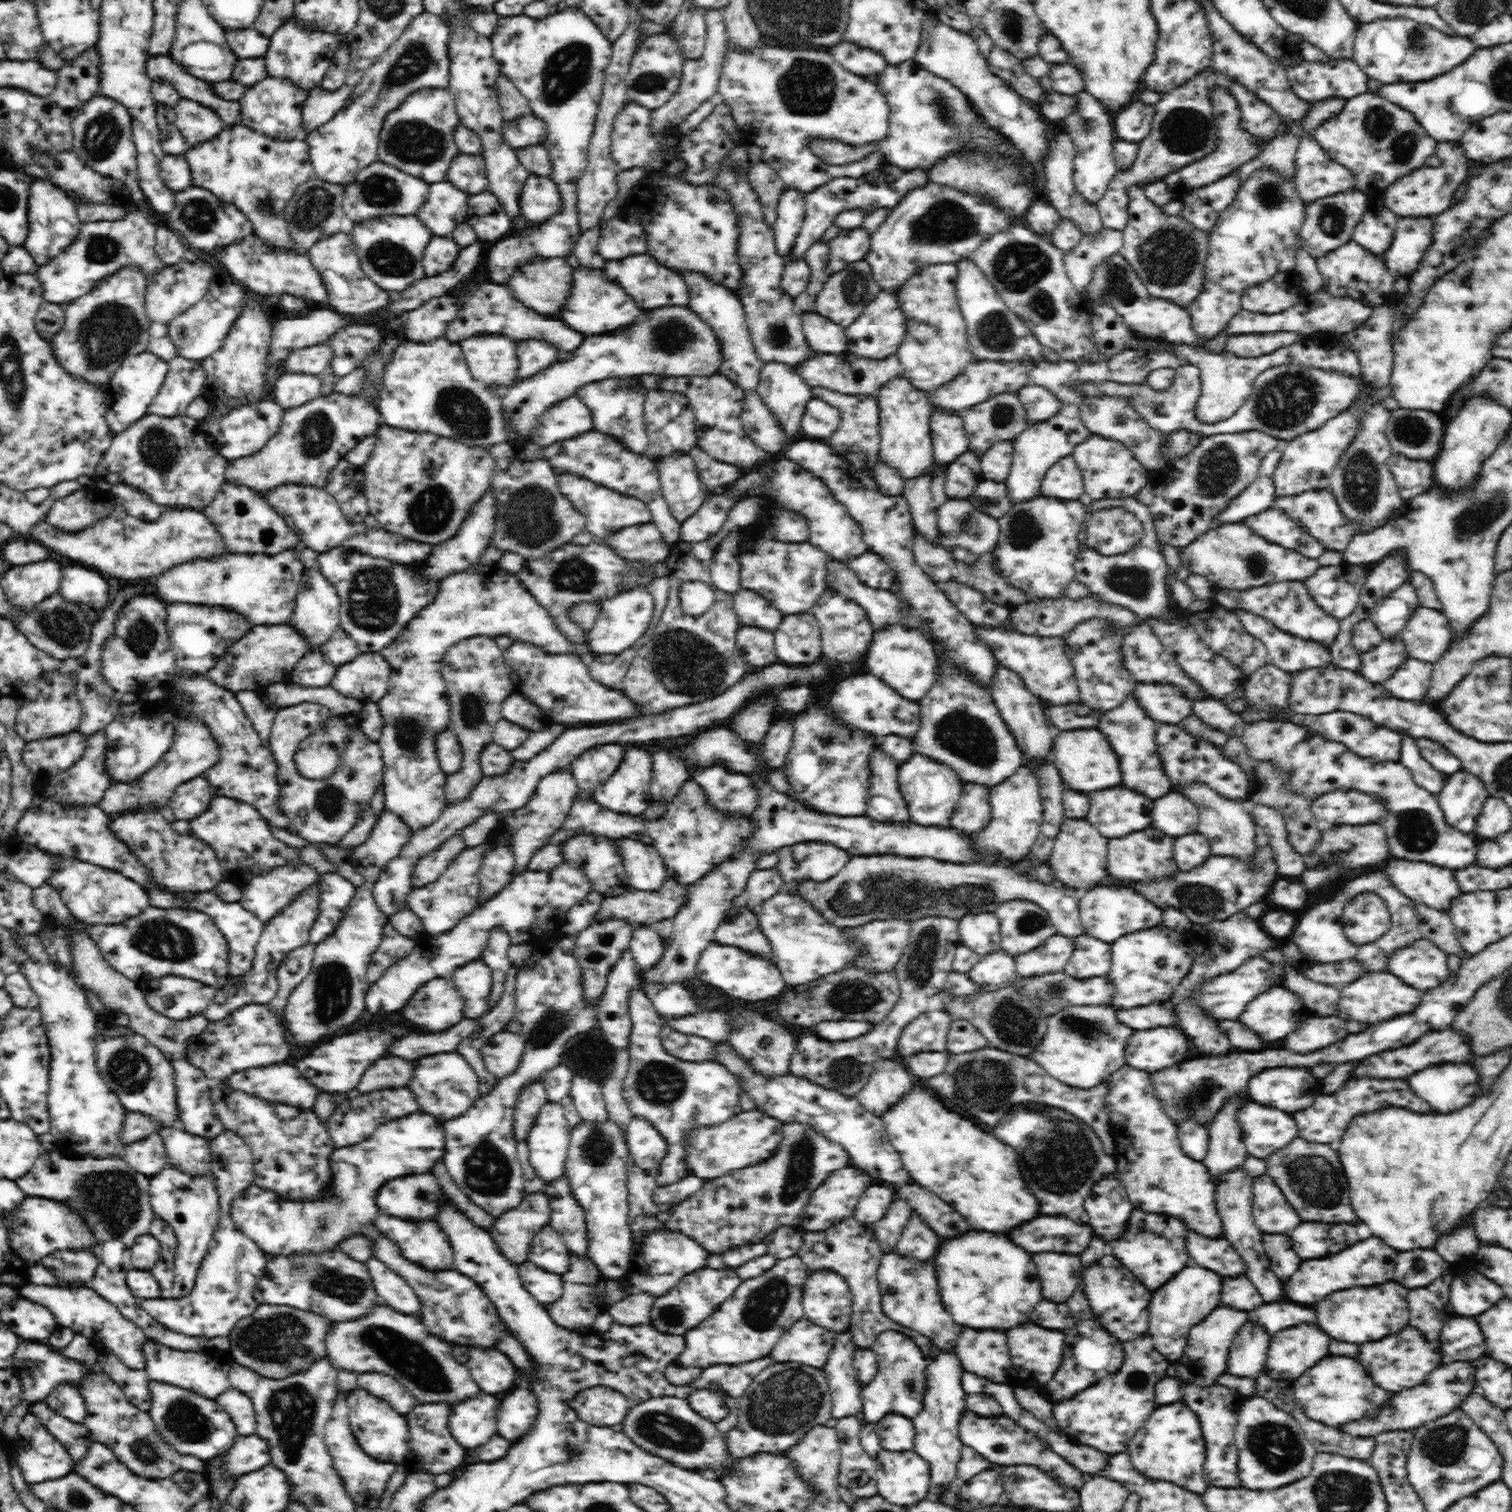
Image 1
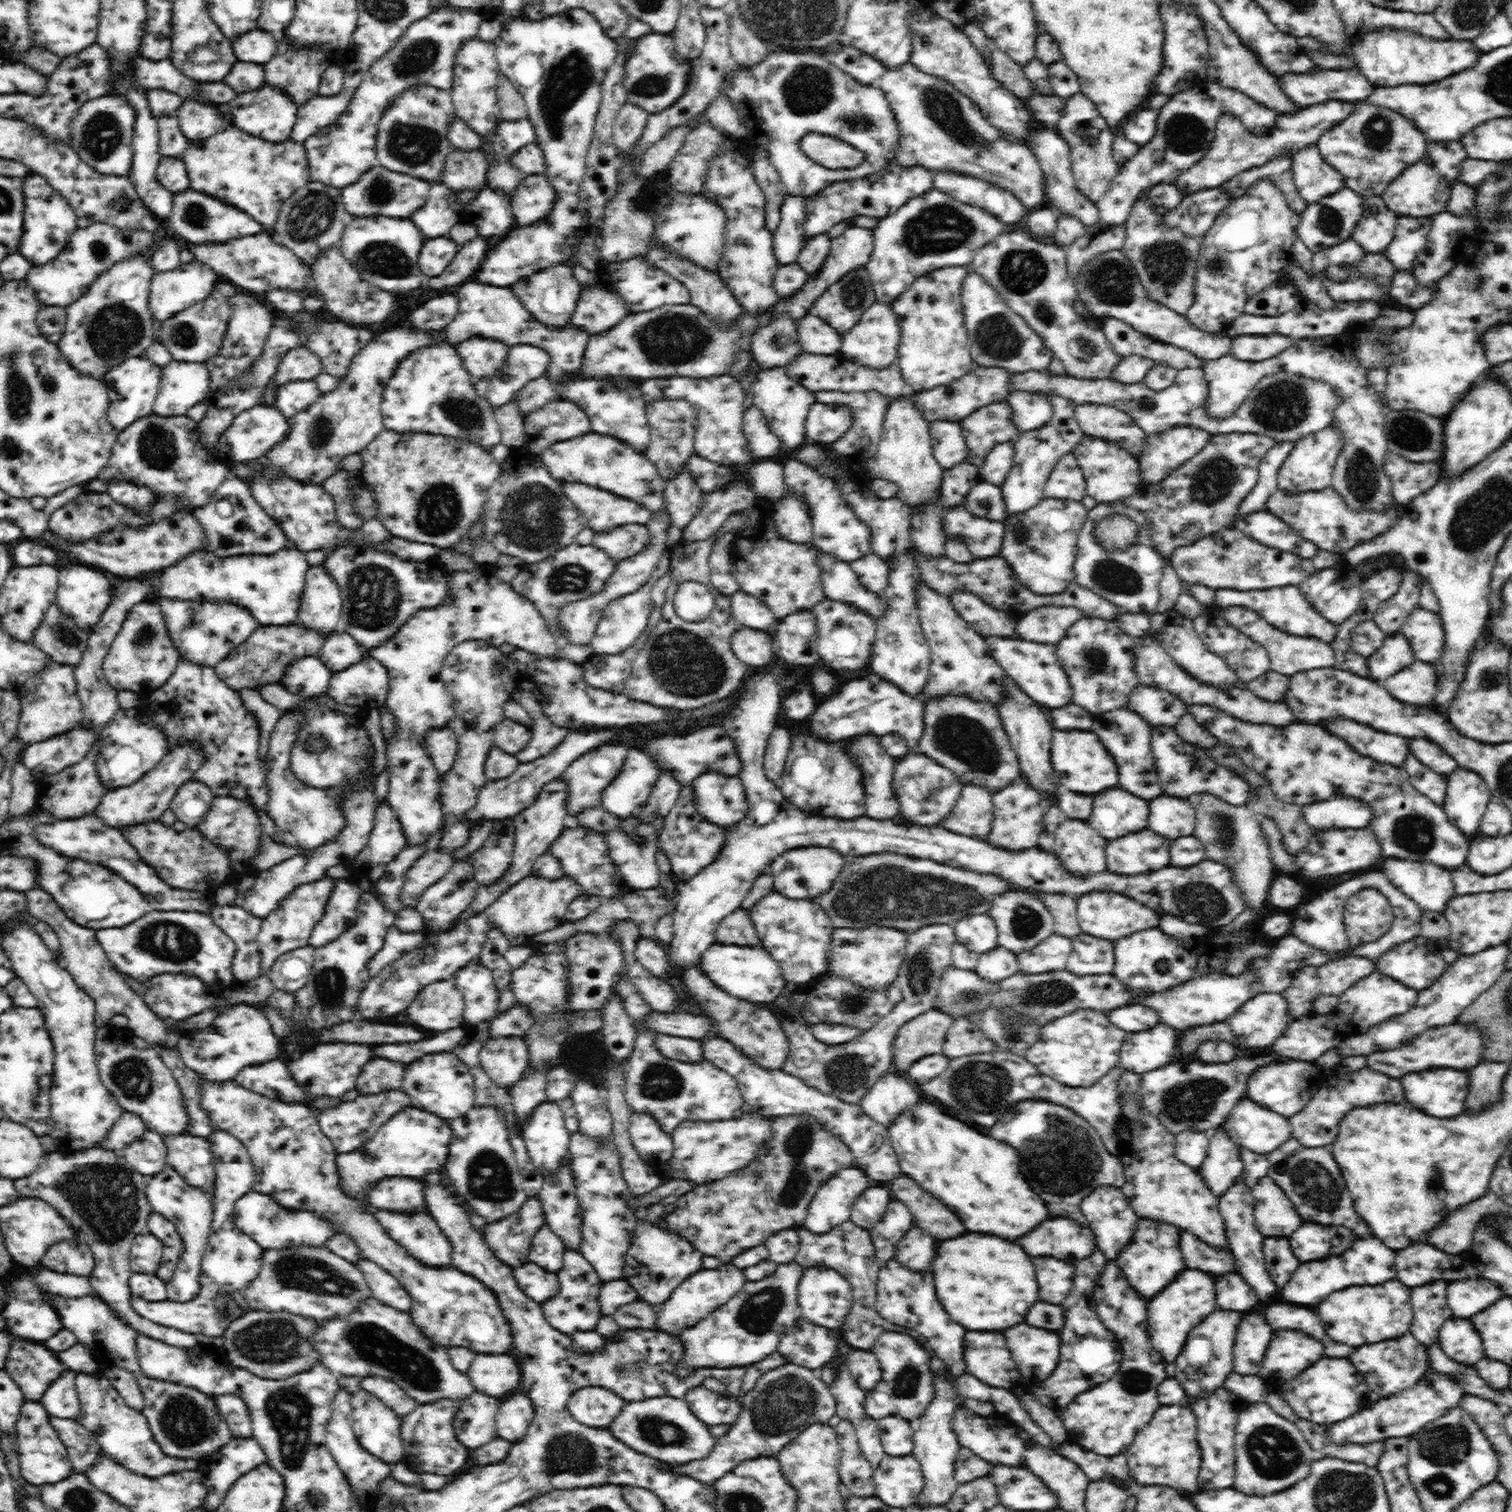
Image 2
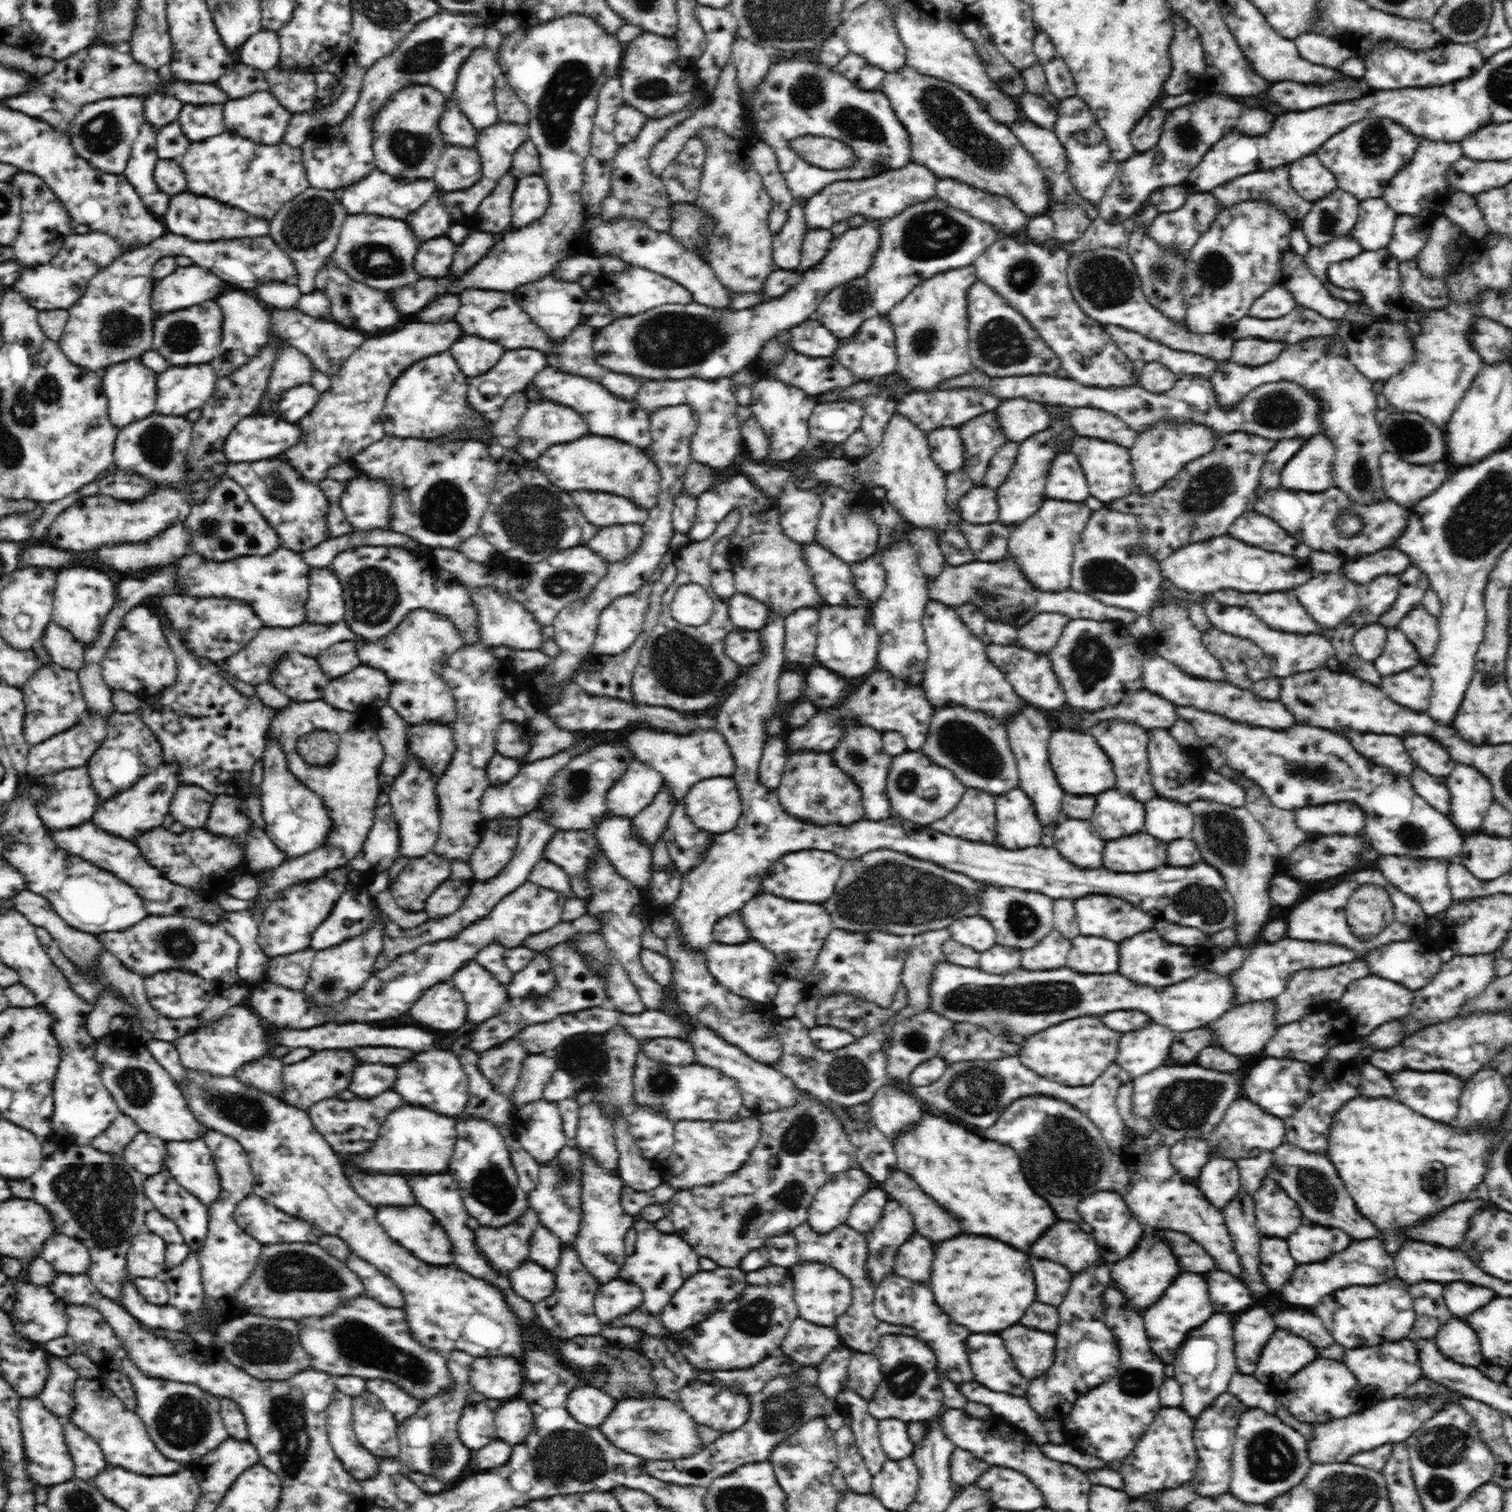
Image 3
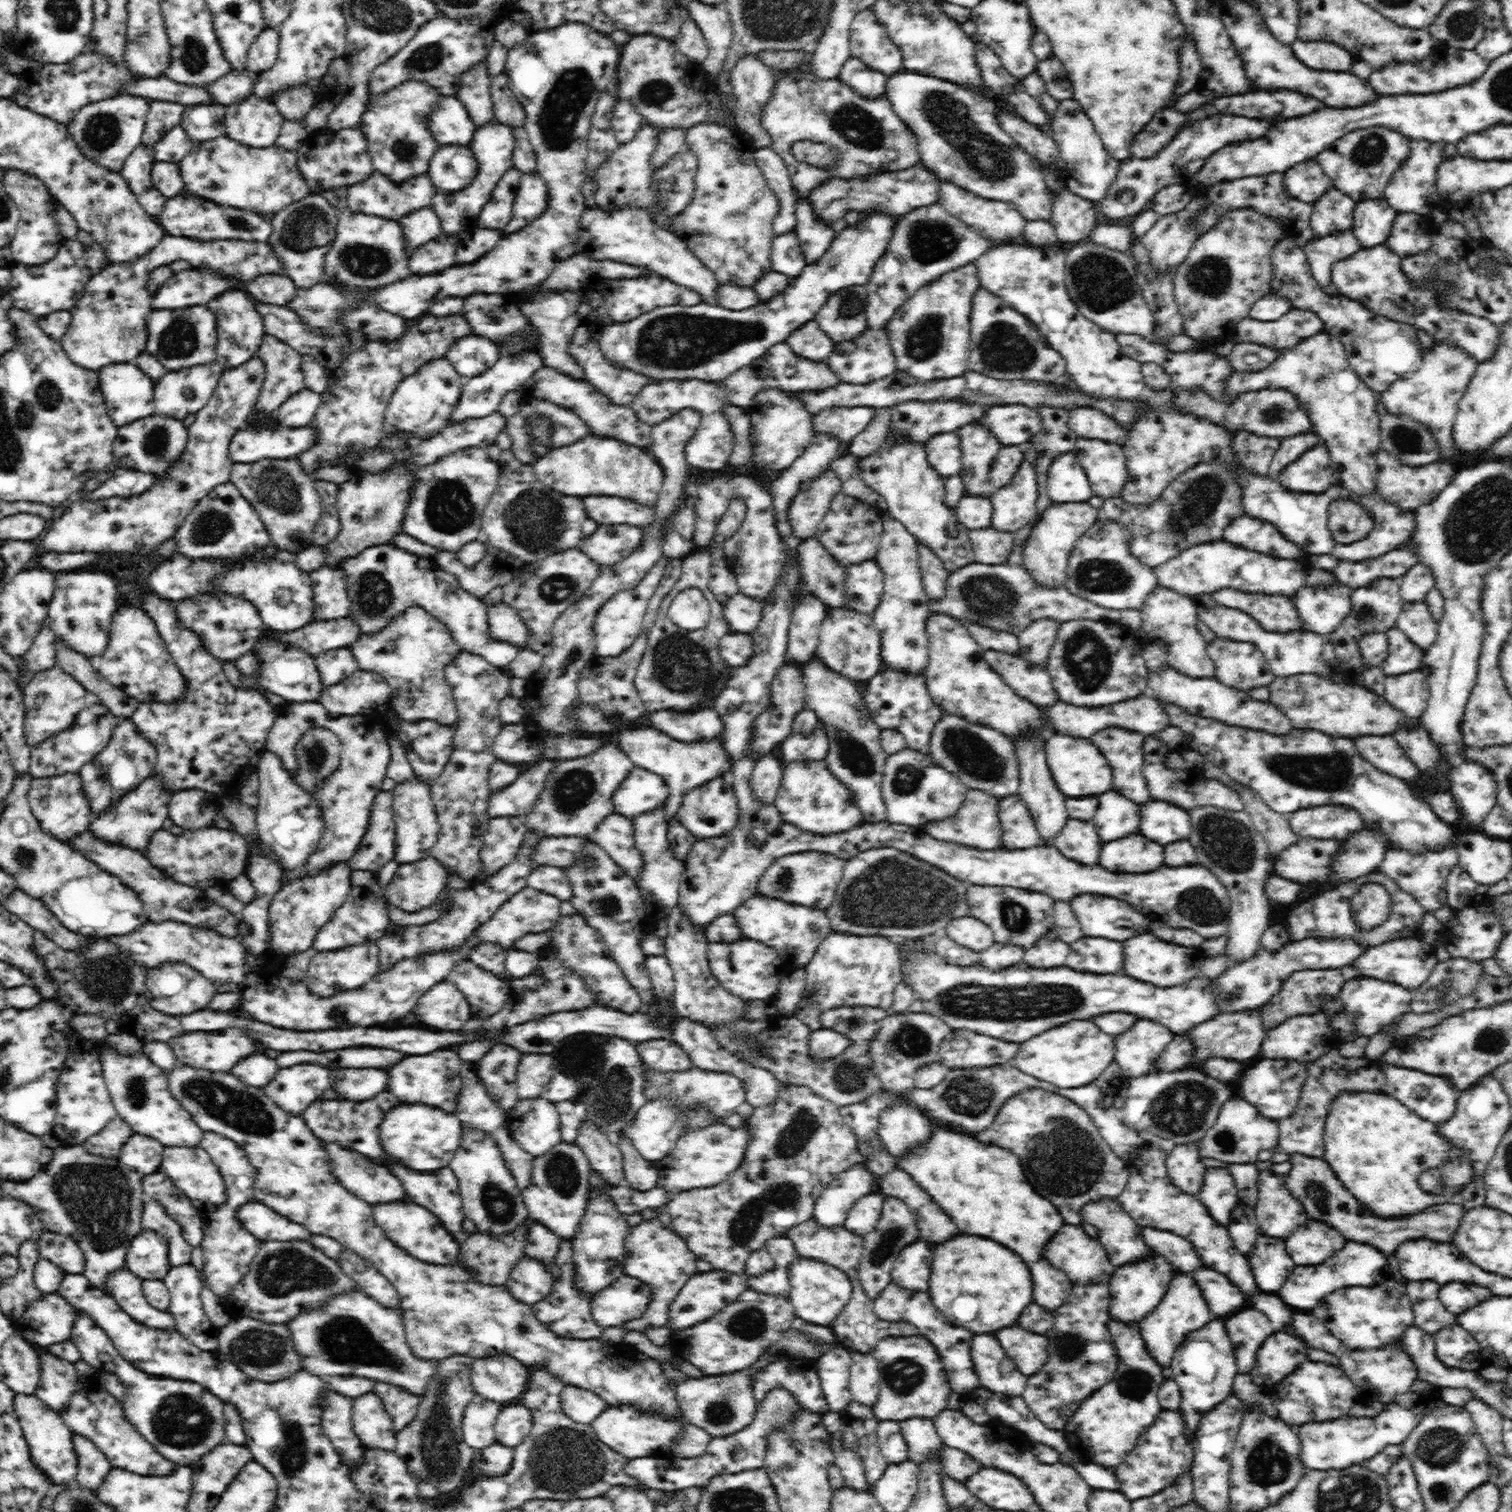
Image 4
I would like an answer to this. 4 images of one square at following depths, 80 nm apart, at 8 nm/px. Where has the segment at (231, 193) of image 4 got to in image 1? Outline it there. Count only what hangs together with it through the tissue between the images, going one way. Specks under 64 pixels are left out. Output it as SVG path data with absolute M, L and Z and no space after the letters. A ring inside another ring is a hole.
M242 124L226 126L220 134L198 145L190 145L184 154L192 175L192 185L204 188L218 196L221 201L238 206L252 222L254 234L265 240L270 248L288 249L295 252L294 239L291 238L284 208L291 200L300 184L314 177L307 142L301 138L290 141L268 138L268 135L256 133Z

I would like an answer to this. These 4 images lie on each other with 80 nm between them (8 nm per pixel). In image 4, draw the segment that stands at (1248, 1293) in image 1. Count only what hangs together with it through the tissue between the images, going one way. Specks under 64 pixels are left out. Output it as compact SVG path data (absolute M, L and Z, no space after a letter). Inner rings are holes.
M1203 1267L1192 1270L1188 1276L1195 1279L1214 1318L1228 1316L1246 1304L1240 1286L1234 1286L1230 1279L1215 1270Z

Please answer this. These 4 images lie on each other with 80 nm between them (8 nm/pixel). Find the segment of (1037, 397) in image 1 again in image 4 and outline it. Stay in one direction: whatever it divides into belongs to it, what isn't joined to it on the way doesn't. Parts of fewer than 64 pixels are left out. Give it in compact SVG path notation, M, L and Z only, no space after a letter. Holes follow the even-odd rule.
M1020 404L991 406L983 417L970 424L987 428L1004 447L1022 446L1041 430L1041 418L1036 409Z

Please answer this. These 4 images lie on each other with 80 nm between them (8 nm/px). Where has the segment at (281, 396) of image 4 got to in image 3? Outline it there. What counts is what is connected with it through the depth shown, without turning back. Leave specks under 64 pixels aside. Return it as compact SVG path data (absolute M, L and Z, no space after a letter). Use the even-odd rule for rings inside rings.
M286 343L278 344L265 395L278 402L285 391L308 384L313 371L313 363L300 350Z

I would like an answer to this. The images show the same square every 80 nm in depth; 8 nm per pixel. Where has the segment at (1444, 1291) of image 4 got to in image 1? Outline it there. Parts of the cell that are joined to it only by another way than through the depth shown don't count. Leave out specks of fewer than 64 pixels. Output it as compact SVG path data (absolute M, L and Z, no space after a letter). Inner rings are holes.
M1480 1274L1454 1278L1450 1286L1450 1304L1460 1316L1478 1316L1504 1298L1500 1286Z

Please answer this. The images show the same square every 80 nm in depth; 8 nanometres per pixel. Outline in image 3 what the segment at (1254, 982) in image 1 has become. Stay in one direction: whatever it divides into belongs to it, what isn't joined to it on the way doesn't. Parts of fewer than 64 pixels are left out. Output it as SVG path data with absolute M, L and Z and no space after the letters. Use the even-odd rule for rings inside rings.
M948 961L938 962L934 966L931 990L928 993L930 993L928 1010L942 1015L954 1025L968 1023L986 1029L990 1033L1001 1034L1010 1031L1011 1034L1024 1038L1038 1034L1056 1023L1064 1022L1064 1018L1078 1018L1082 1014L1108 1014L1114 1010L1142 1010L1156 1024L1168 1027L1176 1033L1188 1032L1218 1021L1224 1013L1234 1008L1234 1002L1238 1000L1238 991L1235 990L1234 984L1226 976L1208 970L1199 971L1188 981L1178 982L1163 989L1148 990L1148 986L1132 986L1132 982L1128 982L1128 978L1120 974L1080 974L1070 968L1058 968L1048 972L1016 968L1007 974L992 975L980 970L979 967L958 966Z

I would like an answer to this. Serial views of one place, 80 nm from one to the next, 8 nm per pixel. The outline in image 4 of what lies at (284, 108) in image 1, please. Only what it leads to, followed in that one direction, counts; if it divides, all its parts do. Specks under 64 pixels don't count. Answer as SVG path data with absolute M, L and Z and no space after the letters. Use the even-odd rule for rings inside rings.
M250 95L239 103L232 103L225 106L224 135L251 147L274 146L279 138L280 128L284 122L279 110L270 98L260 98Z

